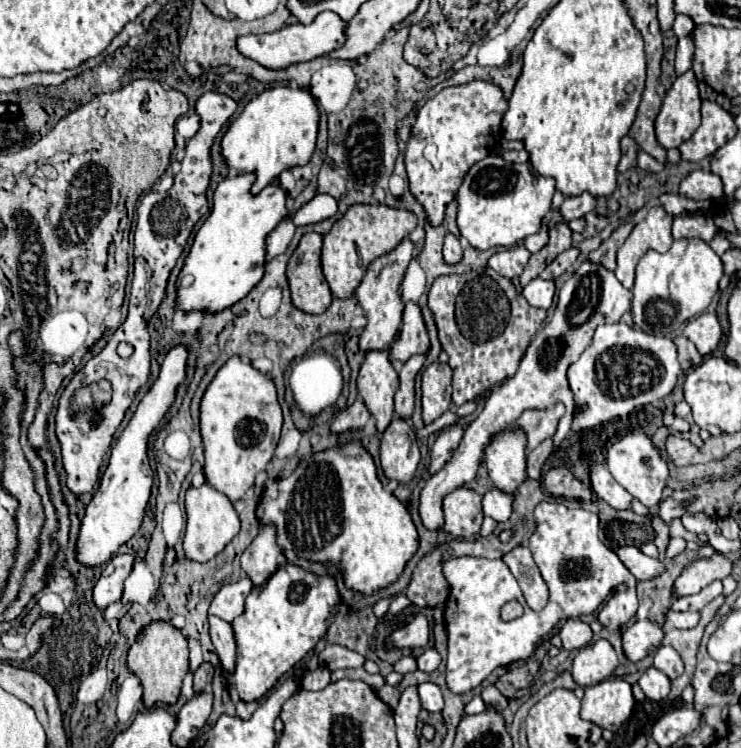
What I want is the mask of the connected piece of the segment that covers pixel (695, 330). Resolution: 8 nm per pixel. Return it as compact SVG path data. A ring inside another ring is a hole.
M703 313L697 319L689 321L683 333L689 341L693 341L693 345L697 347L697 351L701 355L713 353L721 341L721 335L723 335L717 315L711 315L711 313Z

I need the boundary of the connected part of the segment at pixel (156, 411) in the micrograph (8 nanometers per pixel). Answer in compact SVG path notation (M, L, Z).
M181 345L167 353L161 365L159 379L153 383L151 391L143 397L127 429L121 433L115 447L111 449L111 459L107 463L105 475L101 477L99 489L85 509L85 517L81 519L81 527L77 533L75 557L85 567L97 567L109 561L117 553L117 549L123 543L127 543L141 527L141 519L153 485L153 471L149 467L147 457L147 439L161 421L161 417L167 413L171 403L175 401L177 387L185 381L185 361L187 361L187 349Z

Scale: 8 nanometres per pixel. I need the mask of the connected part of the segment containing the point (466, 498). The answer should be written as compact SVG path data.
M457 487L443 499L445 531L455 537L471 537L479 533L483 523L481 495L467 487Z

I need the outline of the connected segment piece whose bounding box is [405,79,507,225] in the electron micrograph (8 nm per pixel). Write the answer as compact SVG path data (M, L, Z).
M481 79L445 87L419 109L405 151L405 167L411 193L425 207L431 225L443 221L445 207L455 199L463 175L467 175L479 159L495 151L491 137L501 137L501 119L505 111L507 99L501 87Z

